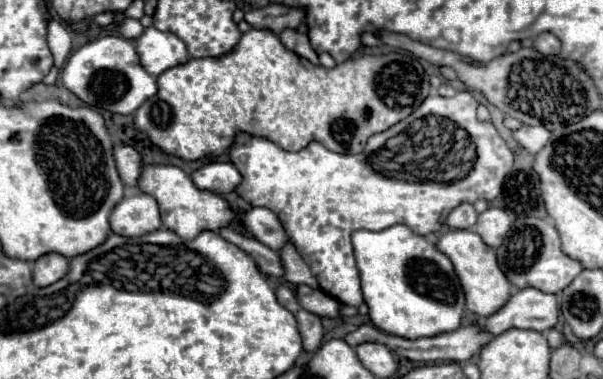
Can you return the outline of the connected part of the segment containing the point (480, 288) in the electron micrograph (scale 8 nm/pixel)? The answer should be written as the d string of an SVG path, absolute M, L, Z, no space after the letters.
M467 229L447 231L443 237L437 239L437 249L453 261L453 267L455 267L461 287L465 291L469 313L493 315L493 311L497 311L497 307L501 307L501 303L505 303L505 299L509 299L513 285L509 283L509 279L505 279L505 273L501 271L501 267L497 267L495 249L485 245L483 239L475 231L467 231Z

